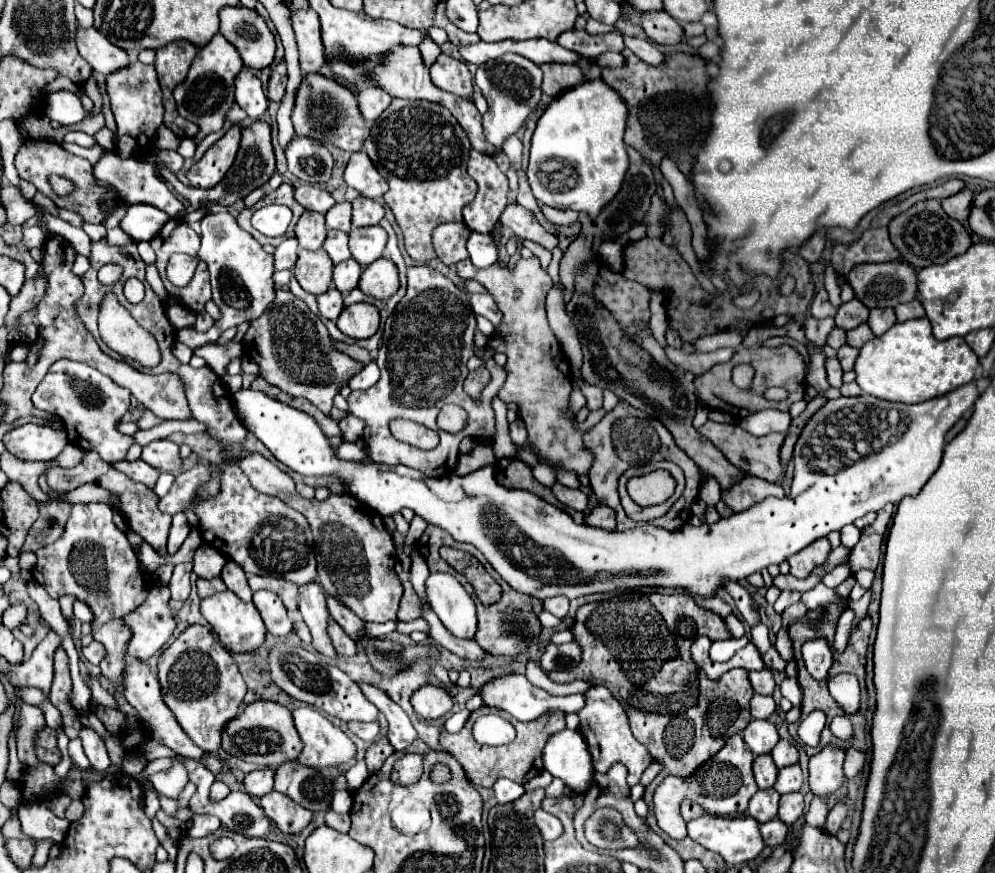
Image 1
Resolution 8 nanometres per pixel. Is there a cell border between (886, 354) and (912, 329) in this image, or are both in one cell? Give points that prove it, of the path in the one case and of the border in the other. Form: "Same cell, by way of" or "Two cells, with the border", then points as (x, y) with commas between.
Same cell, by way of (898, 354)

